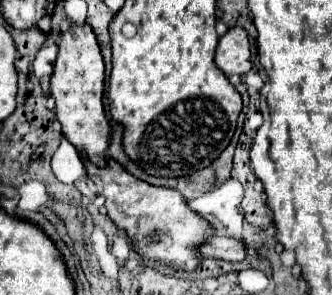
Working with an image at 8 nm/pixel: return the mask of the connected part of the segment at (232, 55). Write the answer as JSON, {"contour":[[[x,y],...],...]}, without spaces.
{"contour":[[[233,26],[225,36],[221,36],[215,52],[215,62],[227,76],[243,76],[251,70],[251,46],[247,32],[241,26]]]}

